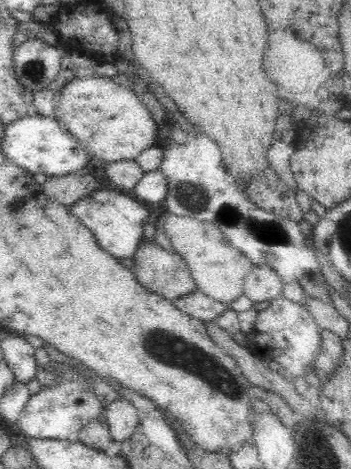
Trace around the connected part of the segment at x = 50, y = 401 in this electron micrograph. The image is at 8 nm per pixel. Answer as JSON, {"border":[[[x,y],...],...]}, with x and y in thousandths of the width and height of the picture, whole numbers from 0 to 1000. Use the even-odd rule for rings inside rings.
{"border":[[[162,774],[148,787],[171,795],[174,819],[165,825],[123,823],[117,834],[85,842],[46,902],[60,921],[83,934],[211,938],[222,934],[225,917],[256,893],[299,896],[299,868],[251,817],[245,793],[239,804],[225,785],[188,774]]]}

